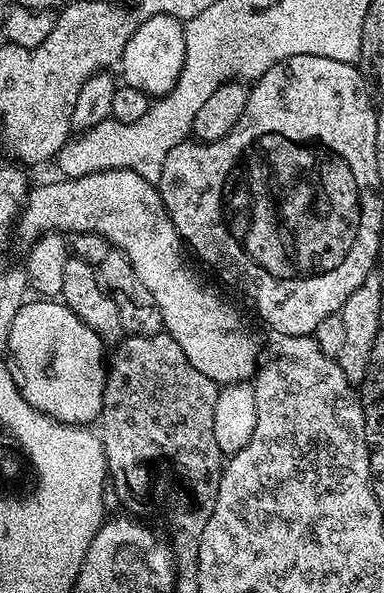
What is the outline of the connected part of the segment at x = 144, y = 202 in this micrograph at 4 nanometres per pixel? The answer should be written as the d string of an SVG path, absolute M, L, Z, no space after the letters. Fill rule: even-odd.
M96 170L94 174L86 174L80 178L63 178L59 182L47 182L44 186L32 185L28 189L27 197L22 199L21 209L17 214L17 226L19 222L19 238L24 244L36 242L45 234L54 234L56 232L70 236L72 234L96 234L101 236L105 241L111 243L114 249L121 251L127 259L133 264L135 274L139 278L139 283L145 287L148 292L153 296L156 306L159 307L161 316L163 317L163 324L166 333L171 334L181 344L181 348L185 352L185 356L189 356L189 360L193 364L193 368L197 368L205 376L209 376L216 384L239 384L244 380L250 379L256 373L257 361L255 362L255 342L251 339L249 331L243 327L243 322L239 319L239 314L235 310L231 310L231 306L227 302L222 302L205 283L199 282L199 278L193 271L187 267L187 262L183 259L183 254L179 251L181 247L181 239L179 233L175 231L175 225L171 219L171 215L167 209L166 204L163 203L163 197L159 195L156 183L145 180L136 170Z

